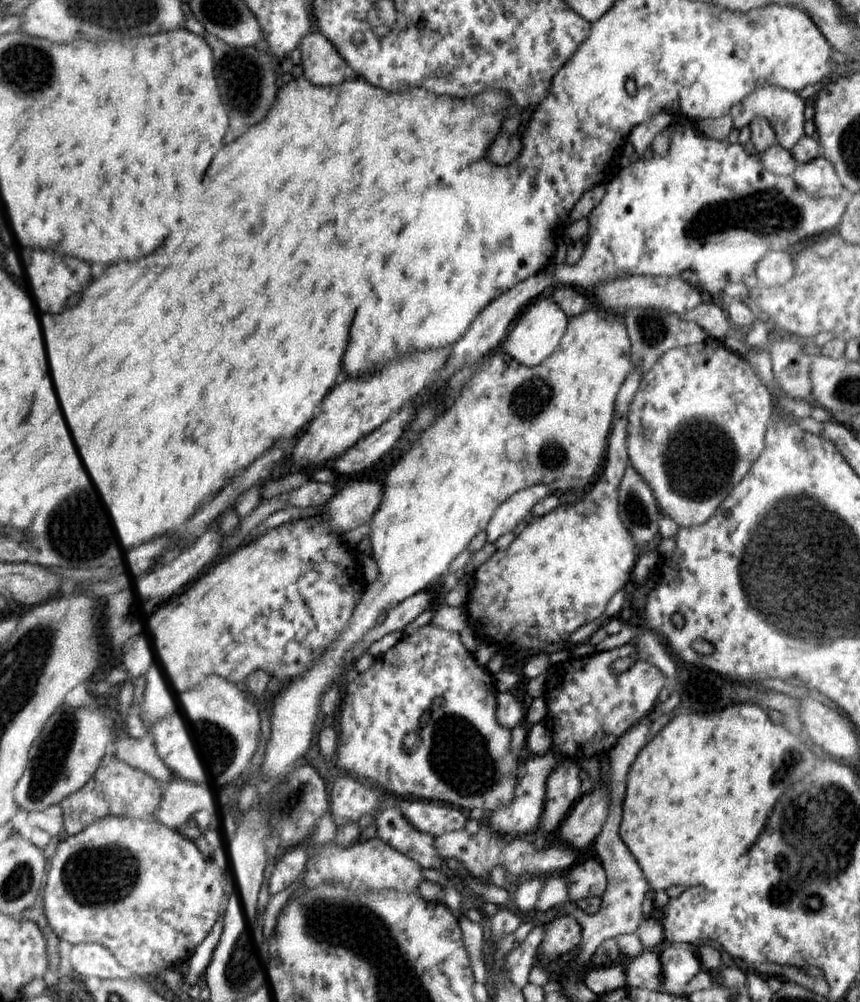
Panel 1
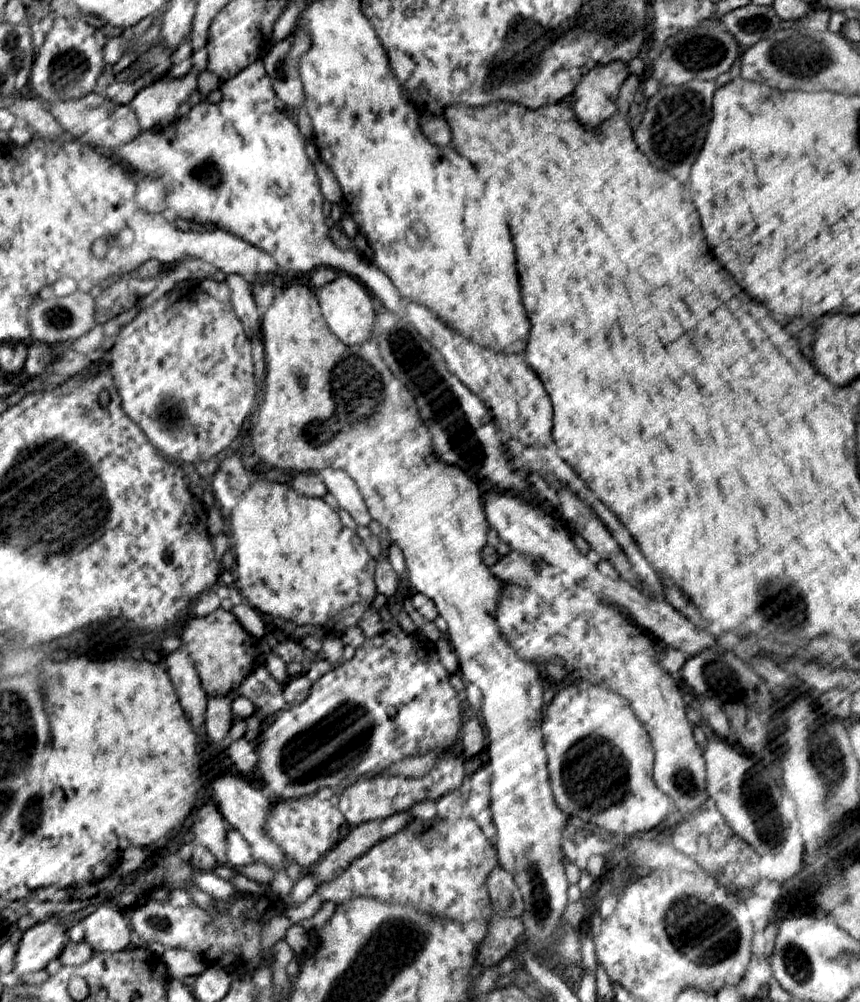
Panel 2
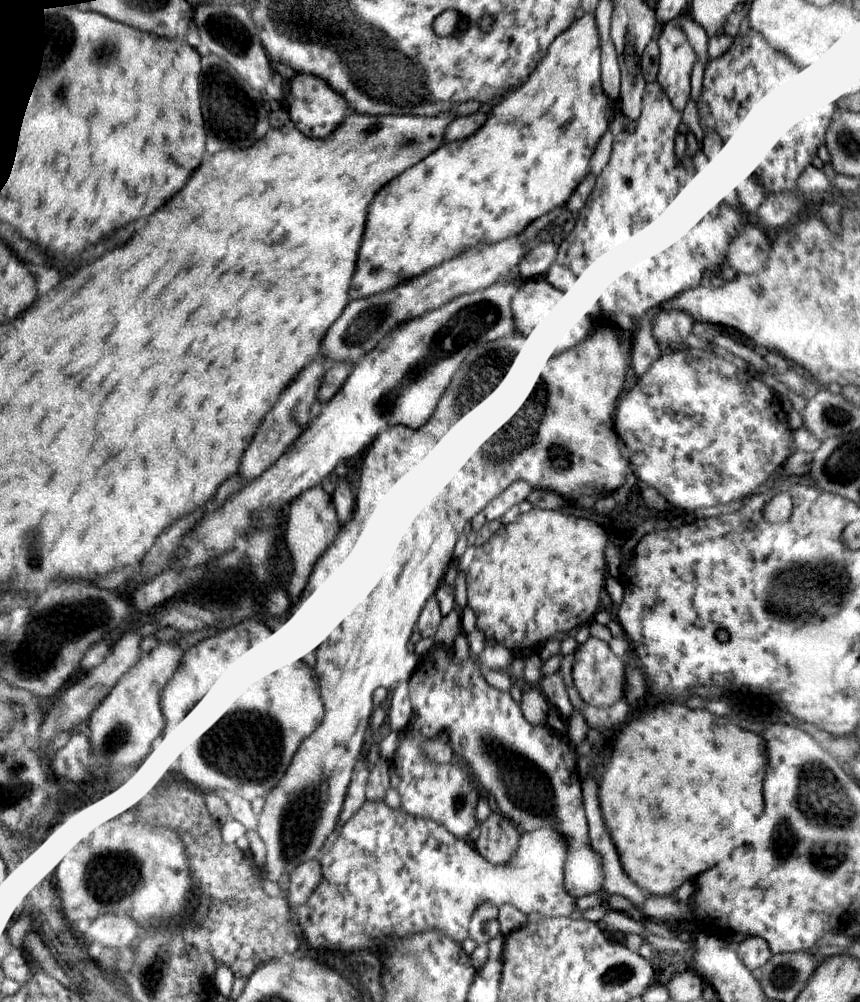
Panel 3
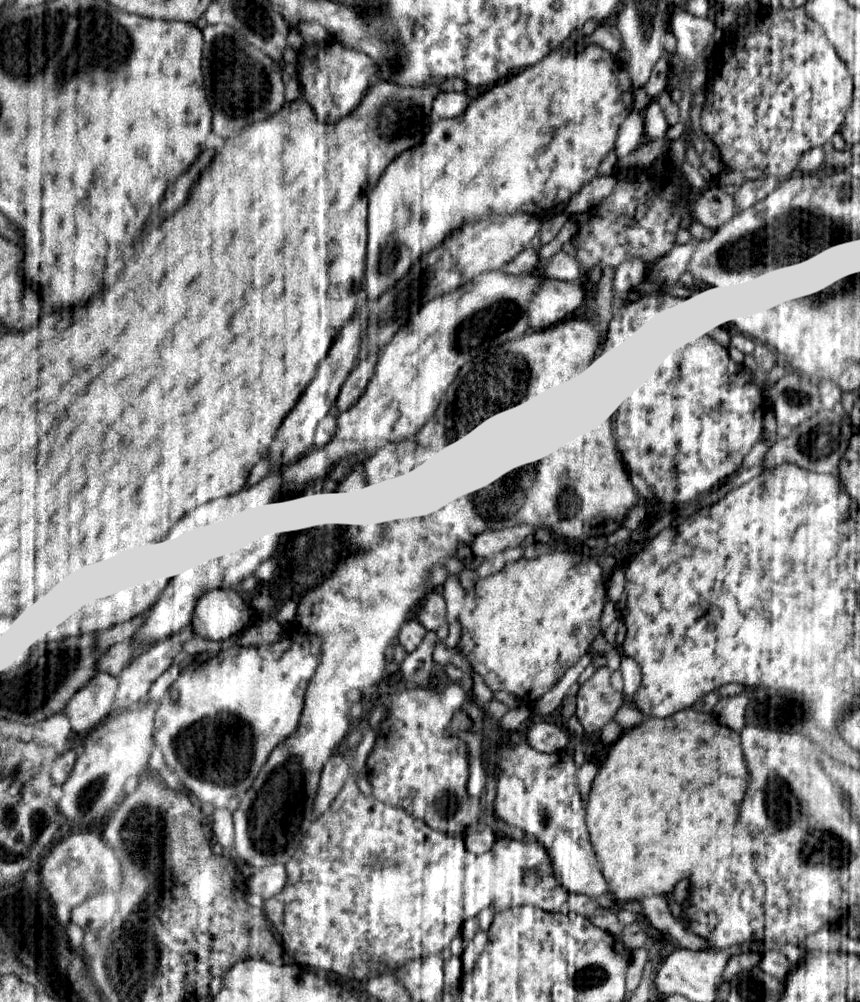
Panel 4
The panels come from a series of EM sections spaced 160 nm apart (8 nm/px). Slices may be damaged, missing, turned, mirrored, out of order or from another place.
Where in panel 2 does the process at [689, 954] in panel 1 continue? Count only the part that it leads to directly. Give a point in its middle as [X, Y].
[105, 930]

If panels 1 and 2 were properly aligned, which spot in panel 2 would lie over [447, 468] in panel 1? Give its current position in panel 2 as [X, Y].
[411, 462]

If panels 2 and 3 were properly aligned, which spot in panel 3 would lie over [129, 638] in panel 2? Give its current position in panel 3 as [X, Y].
[709, 695]

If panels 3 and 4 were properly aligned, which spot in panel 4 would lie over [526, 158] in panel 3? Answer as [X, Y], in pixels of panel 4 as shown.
[525, 158]

